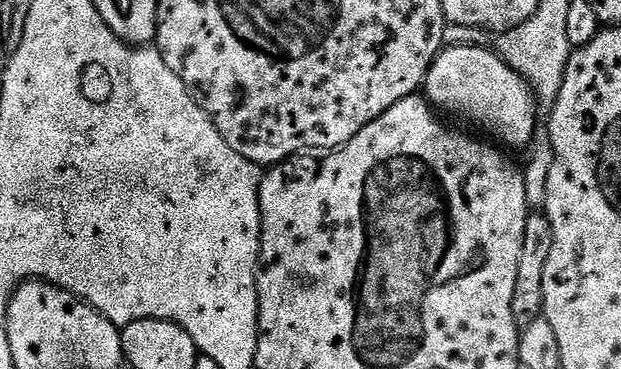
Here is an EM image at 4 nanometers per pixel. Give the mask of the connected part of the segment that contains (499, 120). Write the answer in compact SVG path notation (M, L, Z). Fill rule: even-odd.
M447 46L430 66L424 84L424 95L439 112L451 111L454 115L463 115L464 118L487 127L503 148L526 149L534 142L534 133L539 126L534 93L493 50Z

